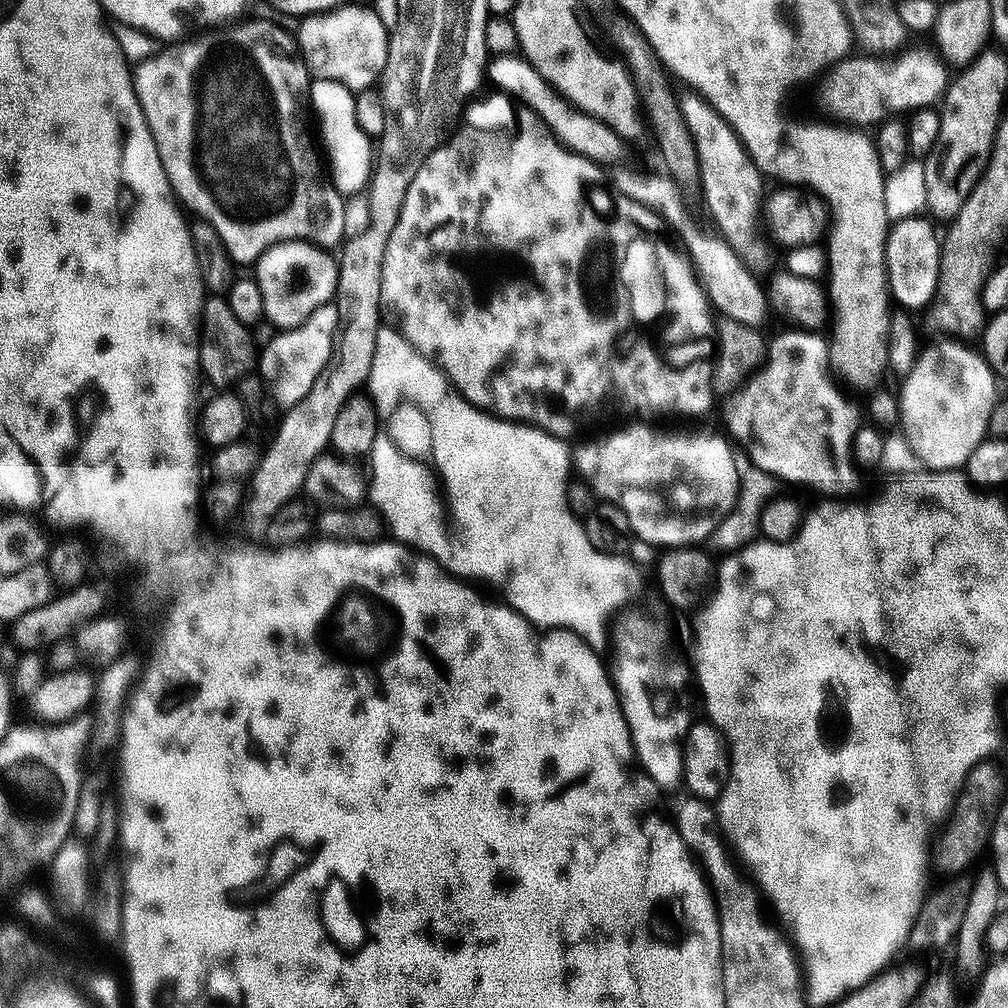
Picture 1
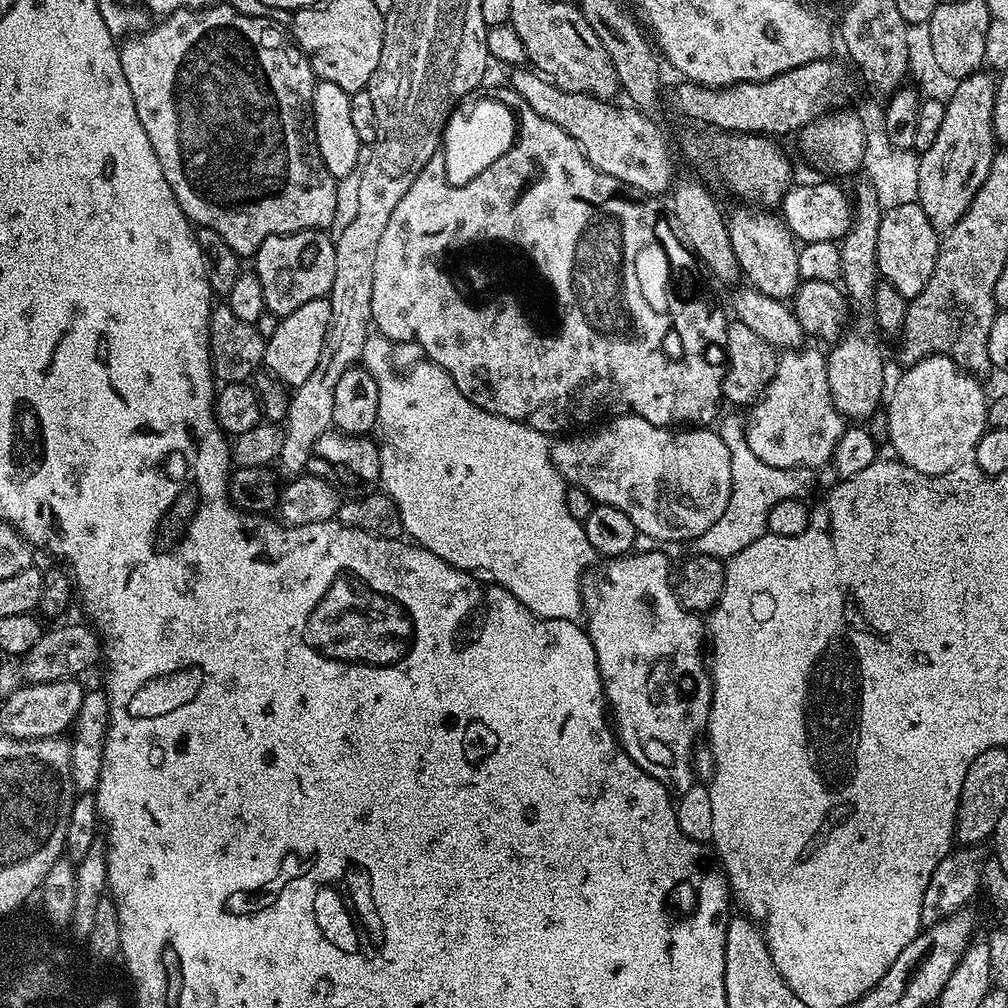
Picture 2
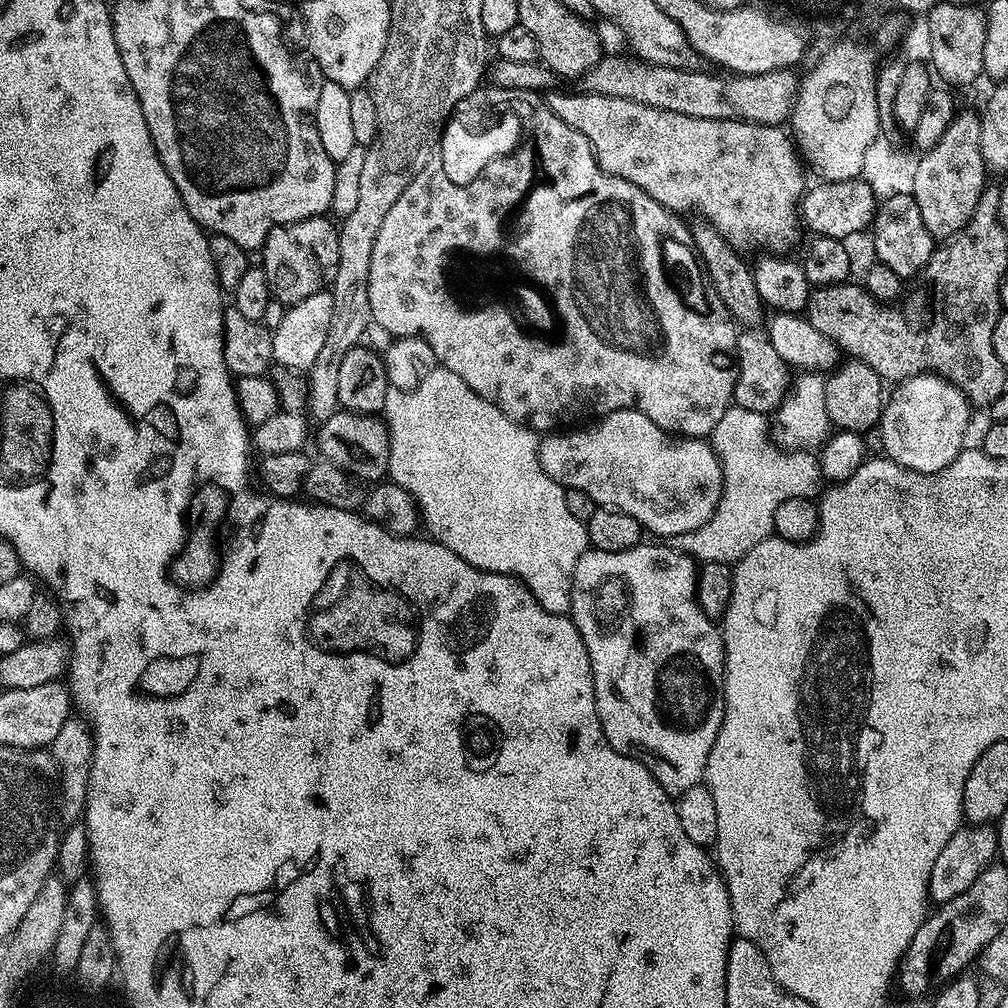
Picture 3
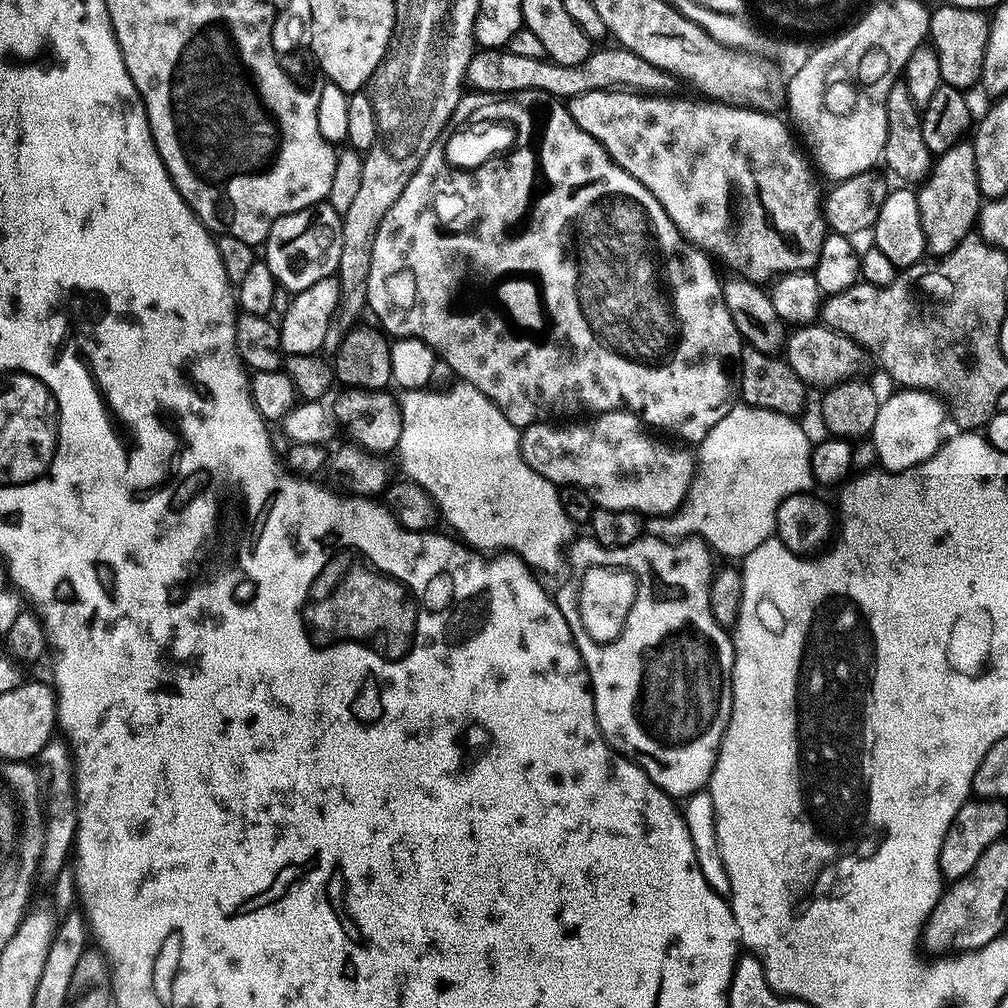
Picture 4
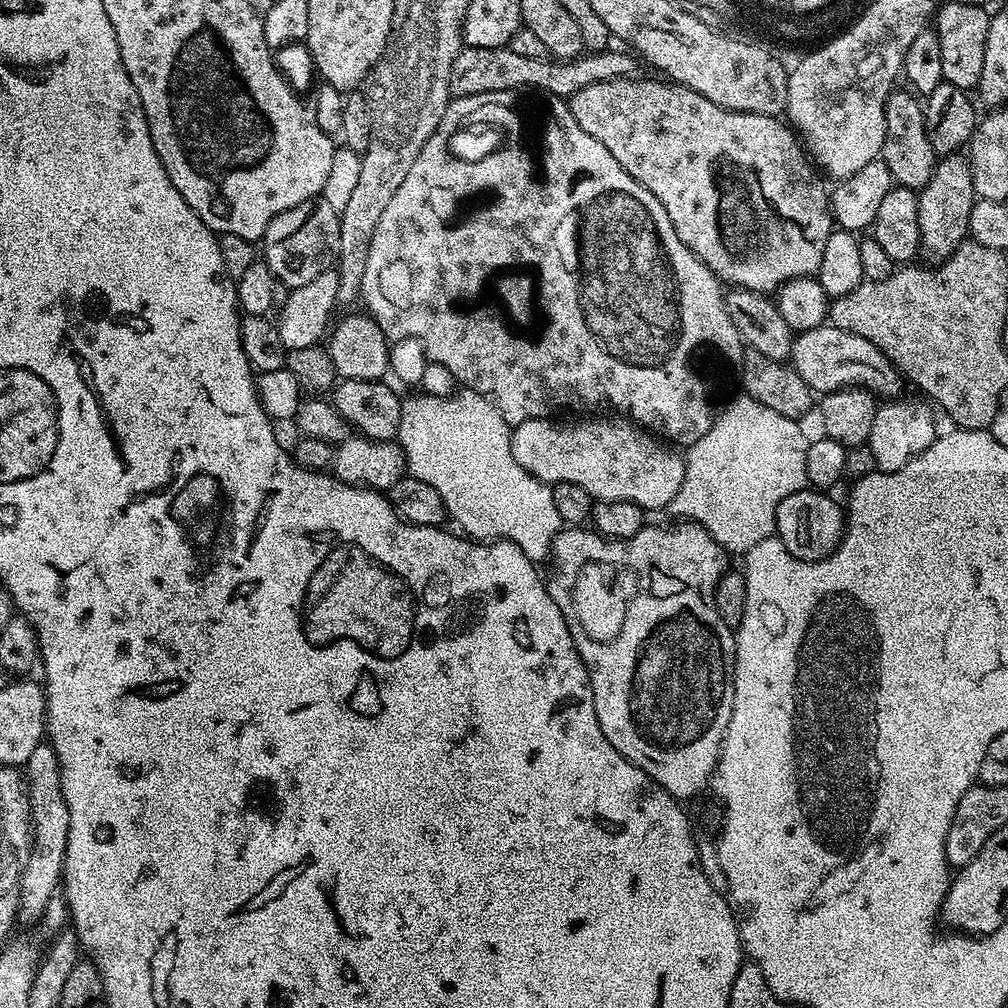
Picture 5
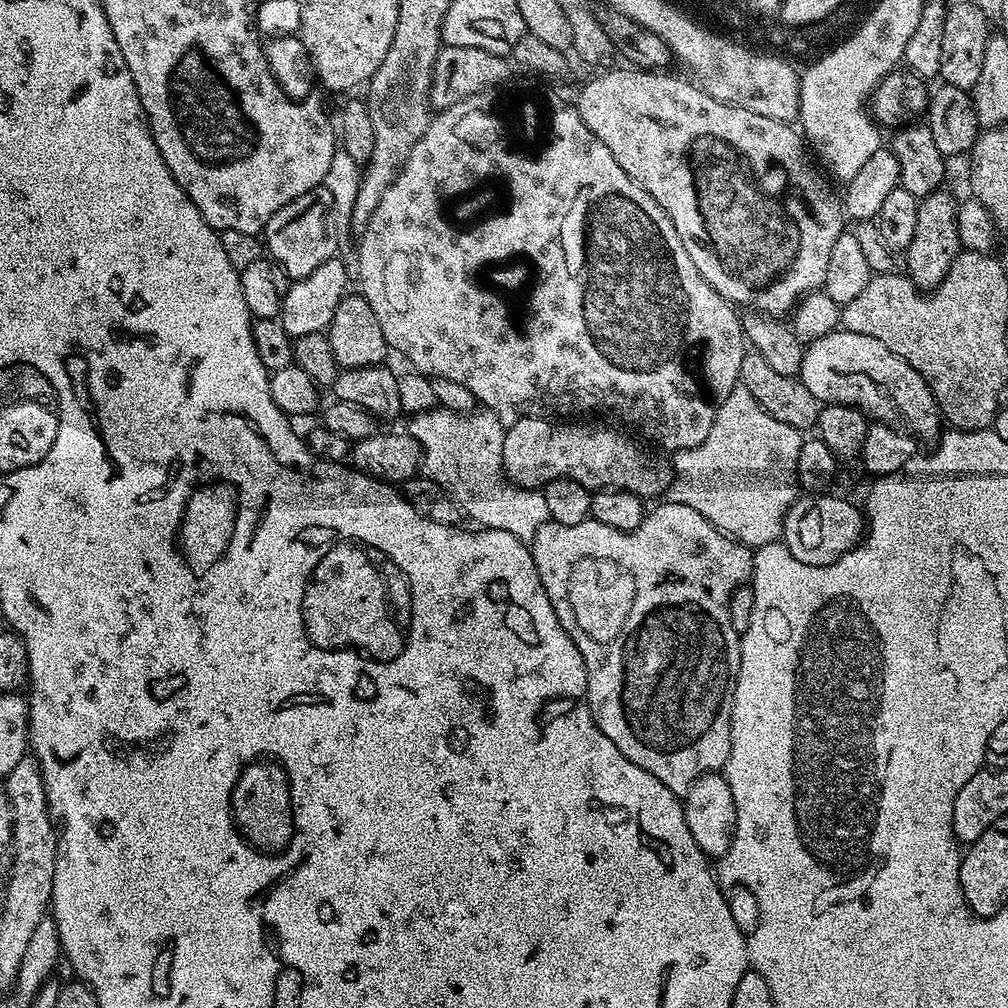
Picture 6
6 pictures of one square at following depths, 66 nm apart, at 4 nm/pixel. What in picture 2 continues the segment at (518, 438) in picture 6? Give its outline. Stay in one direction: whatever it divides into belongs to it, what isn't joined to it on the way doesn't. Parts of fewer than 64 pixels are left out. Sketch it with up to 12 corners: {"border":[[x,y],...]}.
{"border":[[631,414],[551,445],[552,464],[634,522],[691,542],[726,510],[719,431]]}

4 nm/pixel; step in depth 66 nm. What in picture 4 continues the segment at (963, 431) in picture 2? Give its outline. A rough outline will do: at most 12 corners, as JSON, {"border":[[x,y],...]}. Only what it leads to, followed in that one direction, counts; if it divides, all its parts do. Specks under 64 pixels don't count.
{"border":[[896,390],[870,433],[879,467],[901,472],[946,440],[935,392]]}

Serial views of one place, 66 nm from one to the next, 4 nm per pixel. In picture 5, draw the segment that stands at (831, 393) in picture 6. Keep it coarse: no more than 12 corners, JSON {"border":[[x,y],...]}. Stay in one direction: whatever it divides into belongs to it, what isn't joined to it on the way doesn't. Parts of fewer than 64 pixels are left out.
{"border":[[831,326],[799,333],[790,363],[816,394],[892,398],[900,373],[874,342]]}

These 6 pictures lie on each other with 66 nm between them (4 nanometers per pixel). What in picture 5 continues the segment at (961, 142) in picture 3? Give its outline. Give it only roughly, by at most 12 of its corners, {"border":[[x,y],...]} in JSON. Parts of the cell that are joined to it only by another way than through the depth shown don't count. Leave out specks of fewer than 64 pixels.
{"border":[[963,155],[918,195],[921,257],[939,266],[969,239],[978,199]]}

